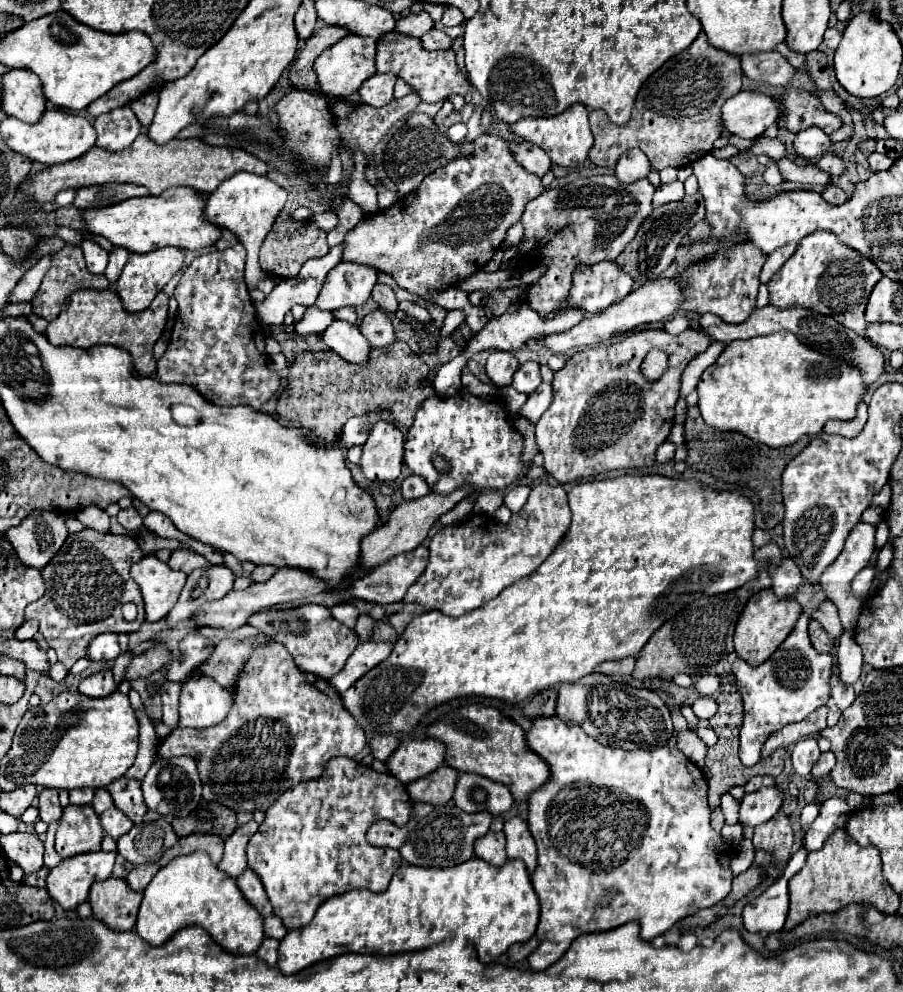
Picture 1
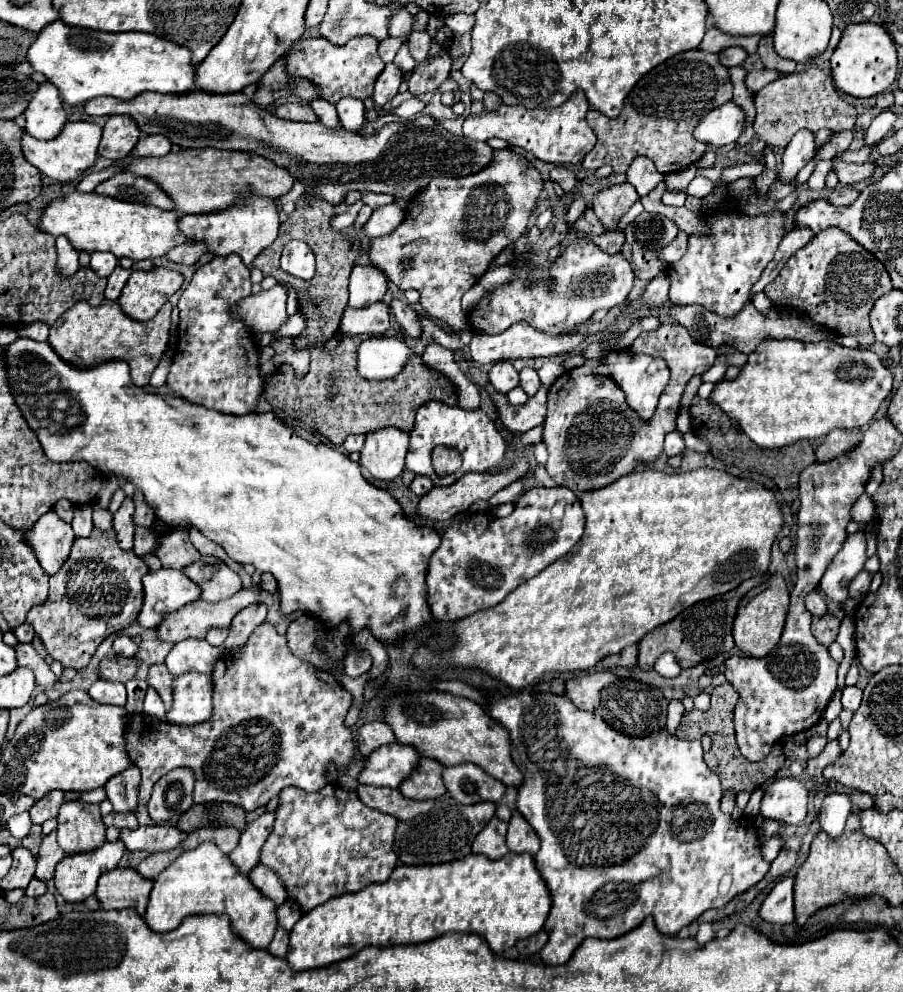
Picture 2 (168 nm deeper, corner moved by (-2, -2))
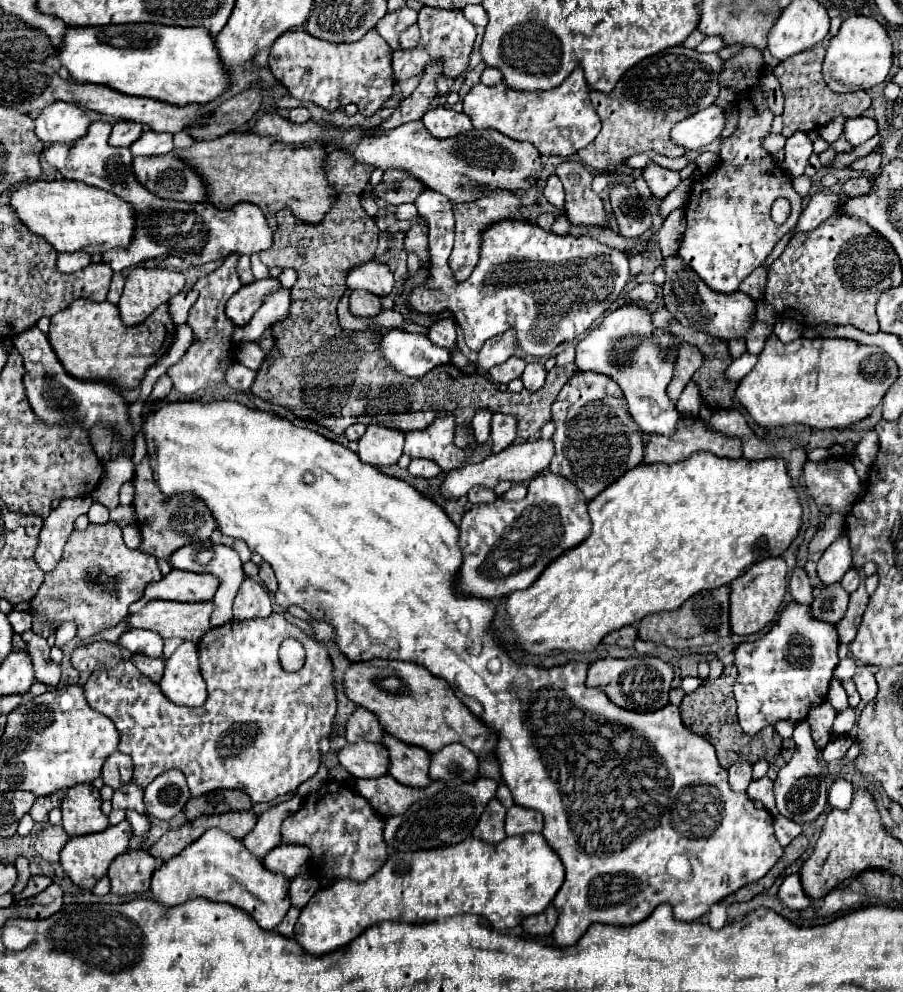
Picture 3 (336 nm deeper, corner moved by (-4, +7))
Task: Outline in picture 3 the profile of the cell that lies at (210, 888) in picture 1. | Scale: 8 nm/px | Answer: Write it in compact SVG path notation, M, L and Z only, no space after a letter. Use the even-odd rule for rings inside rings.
M214 828L204 832L180 856L174 856L168 862L164 862L154 872L150 886L154 898L166 906L176 906L196 896L212 902L226 902L250 914L260 924L260 928L266 930L274 930L286 916L288 908L292 906L288 888L290 888L288 876L266 870L260 858L246 852L242 840Z

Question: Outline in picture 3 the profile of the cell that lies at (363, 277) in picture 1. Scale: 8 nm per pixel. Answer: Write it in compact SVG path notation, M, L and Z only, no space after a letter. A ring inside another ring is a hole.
M368 262L356 266L352 272L348 272L348 286L352 290L364 288L376 296L388 296L394 290L394 276L382 262Z

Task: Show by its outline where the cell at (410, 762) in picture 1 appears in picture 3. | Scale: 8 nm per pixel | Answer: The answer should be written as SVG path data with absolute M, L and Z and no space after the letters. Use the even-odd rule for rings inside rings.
M354 742L344 744L338 750L340 764L356 778L384 776L388 772L388 754L378 742Z

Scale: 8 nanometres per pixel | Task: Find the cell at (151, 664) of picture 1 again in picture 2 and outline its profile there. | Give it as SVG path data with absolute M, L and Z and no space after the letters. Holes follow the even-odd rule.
M110 657L100 663L100 677L106 681L126 683L136 677L138 661L134 657Z

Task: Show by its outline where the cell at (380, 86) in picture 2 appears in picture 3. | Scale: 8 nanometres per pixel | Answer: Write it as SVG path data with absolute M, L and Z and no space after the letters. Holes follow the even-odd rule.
M424 6L418 14L420 26L420 42L412 50L396 50L392 58L394 76L396 80L408 80L418 76L426 70L428 62L442 62L442 76L444 78L458 78L470 60L470 52L476 40L476 26L462 16L462 10L440 10Z

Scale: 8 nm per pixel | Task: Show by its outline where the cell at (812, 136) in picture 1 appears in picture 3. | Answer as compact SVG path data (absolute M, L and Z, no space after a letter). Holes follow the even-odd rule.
M796 132L794 136L790 136L786 140L786 158L784 158L784 164L782 164L782 170L796 178L796 176L802 176L804 174L804 168L806 168L806 162L812 154L812 142L810 138L804 134L804 132Z

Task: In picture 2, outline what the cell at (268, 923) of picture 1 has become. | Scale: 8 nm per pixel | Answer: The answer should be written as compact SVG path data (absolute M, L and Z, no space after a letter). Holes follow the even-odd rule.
M286 901L284 905L278 907L276 911L276 917L278 917L278 925L286 931L290 931L294 927L294 923L302 917L302 911L300 911L300 905L296 905L294 901Z

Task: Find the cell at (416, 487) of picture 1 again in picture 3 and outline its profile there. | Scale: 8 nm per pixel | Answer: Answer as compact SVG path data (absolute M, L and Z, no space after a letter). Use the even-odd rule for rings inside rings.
M414 458L408 466L408 472L412 476L420 476L420 478L434 478L442 472L442 468L438 464L434 464L432 460L426 460L426 458Z

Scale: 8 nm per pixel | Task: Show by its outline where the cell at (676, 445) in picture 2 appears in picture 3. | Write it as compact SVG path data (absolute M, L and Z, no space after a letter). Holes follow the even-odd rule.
M622 304L608 312L600 324L576 346L576 364L580 370L610 376L622 388L630 414L642 432L672 436L680 418L668 398L668 384L678 360L678 344L672 334L654 328L652 312L638 304Z

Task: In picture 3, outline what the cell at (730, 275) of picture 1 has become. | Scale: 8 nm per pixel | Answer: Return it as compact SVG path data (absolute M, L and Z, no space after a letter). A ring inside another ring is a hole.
M754 46L742 50L724 62L718 82L722 88L732 88L738 96L738 126L730 138L720 142L720 162L710 174L694 180L686 212L686 232L678 254L690 268L716 292L736 292L738 284L754 272L776 242L798 222L802 212L802 198L794 192L790 176L772 160L772 154L762 146L770 134L774 114L766 104L760 88L764 72L764 56ZM776 198L788 198L792 212L784 224L774 224L770 208Z

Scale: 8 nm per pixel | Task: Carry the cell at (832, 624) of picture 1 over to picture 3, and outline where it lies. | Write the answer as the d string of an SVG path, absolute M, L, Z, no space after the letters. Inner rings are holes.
M794 568L792 576L790 576L790 594L794 598L794 602L800 602L800 604L812 604L814 596L812 596L812 586L810 586L810 580L804 572L804 568Z

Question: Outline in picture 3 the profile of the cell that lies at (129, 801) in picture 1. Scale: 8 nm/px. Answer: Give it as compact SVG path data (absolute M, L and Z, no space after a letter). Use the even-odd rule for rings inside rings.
M112 752L102 766L102 780L106 786L112 786L114 790L122 784L128 784L132 780L130 758L122 752Z

